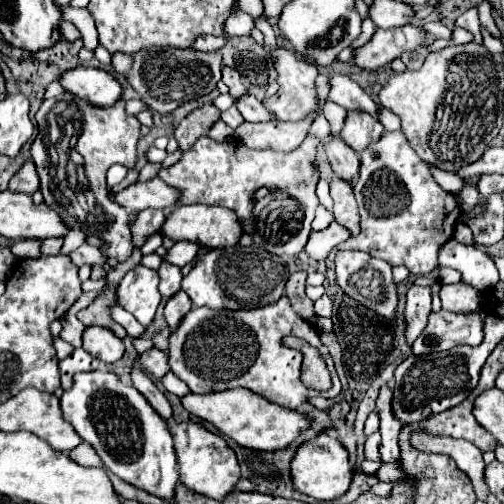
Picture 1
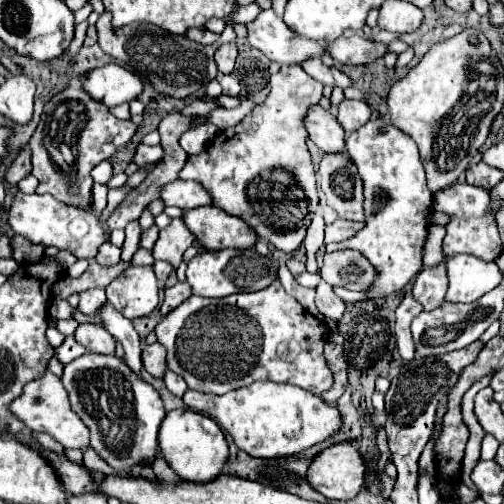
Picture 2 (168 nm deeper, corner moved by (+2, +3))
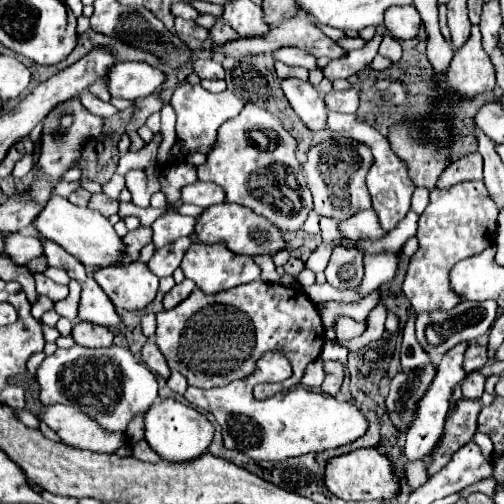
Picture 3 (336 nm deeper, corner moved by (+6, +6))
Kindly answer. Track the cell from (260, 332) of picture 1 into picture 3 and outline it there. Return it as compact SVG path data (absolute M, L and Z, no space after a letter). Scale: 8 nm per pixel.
M262 280L210 296L196 288L176 308L162 310L156 318L156 346L168 366L186 376L188 384L196 388L228 386L238 378L254 374L256 362L266 352L284 354L294 374L278 384L260 384L258 398L268 398L300 384L306 366L318 358L324 344L324 326L314 302L300 288Z

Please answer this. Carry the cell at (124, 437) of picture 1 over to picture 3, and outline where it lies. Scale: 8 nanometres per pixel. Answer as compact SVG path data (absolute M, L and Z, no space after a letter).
M76 344L68 350L58 348L52 356L46 356L38 368L36 380L40 384L40 400L44 404L58 402L80 408L106 432L126 432L130 420L144 414L158 398L156 376L138 362L126 346L84 348Z

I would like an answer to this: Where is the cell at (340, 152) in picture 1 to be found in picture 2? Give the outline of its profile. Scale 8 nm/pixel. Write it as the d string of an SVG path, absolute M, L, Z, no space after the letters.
M312 105L308 109L308 115L304 117L304 127L310 135L310 139L324 151L344 151L344 139L346 133L336 121L334 113L328 109L322 109L320 105Z

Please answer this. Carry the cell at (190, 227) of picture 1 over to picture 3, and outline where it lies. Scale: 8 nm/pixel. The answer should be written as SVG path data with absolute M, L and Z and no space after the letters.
M226 202L206 208L194 226L194 234L204 244L224 244L228 250L236 254L248 254L248 256L274 254L284 248L284 240L278 228L274 228L264 216L258 216L244 206L226 204Z

